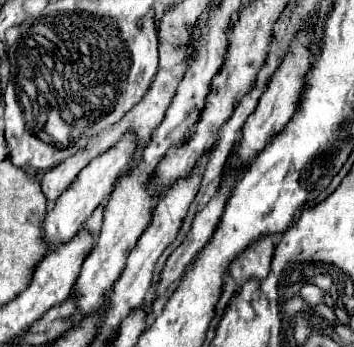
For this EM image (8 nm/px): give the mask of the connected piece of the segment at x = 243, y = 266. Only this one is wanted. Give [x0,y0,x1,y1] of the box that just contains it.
[229,235,273,287]

